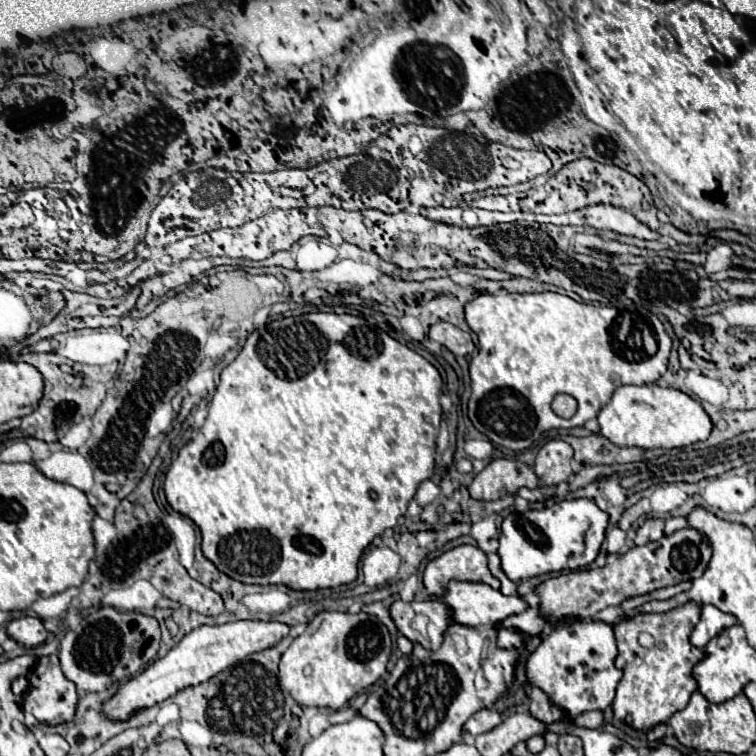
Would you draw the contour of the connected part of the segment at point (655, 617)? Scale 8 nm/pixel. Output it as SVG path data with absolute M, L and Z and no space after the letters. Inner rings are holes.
M687 601L685 605L679 605L667 613L639 613L613 625L619 649L615 665L623 671L613 701L617 719L635 729L647 731L659 723L667 723L675 711L685 709L691 693L697 691L697 681L693 681L691 675L693 665L705 655L703 649L697 649L689 641L699 615L701 607L695 601ZM643 631L647 631L655 639L651 649L641 647L637 641L639 633Z

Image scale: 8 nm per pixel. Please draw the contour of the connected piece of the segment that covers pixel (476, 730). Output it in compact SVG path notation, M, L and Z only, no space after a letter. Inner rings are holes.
M479 709L477 713L473 713L473 717L469 717L469 721L465 723L465 733L469 735L481 735L485 731L491 731L493 727L497 727L501 723L501 715L491 711L491 709Z

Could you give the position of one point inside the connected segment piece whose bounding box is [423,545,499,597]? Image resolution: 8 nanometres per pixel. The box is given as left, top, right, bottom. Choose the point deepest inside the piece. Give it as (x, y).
(464, 563)

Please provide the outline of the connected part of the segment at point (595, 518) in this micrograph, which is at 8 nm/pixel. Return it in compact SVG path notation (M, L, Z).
M591 499L561 501L551 507L527 513L509 513L501 525L499 557L511 581L525 581L545 573L573 571L595 561L605 539L609 515Z

